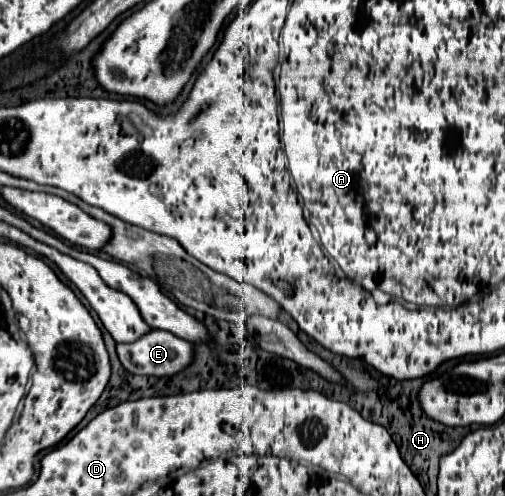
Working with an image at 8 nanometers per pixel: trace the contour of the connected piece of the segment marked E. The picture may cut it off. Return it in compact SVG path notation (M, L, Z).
M150 330L130 344L116 344L116 352L128 372L144 376L170 376L192 360L192 344L166 330Z

